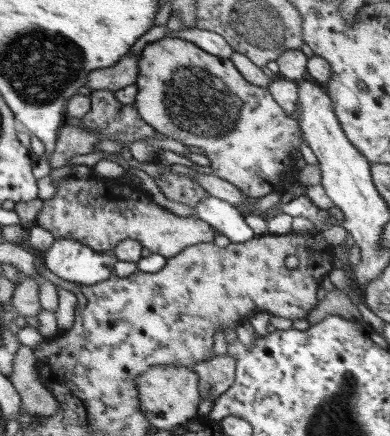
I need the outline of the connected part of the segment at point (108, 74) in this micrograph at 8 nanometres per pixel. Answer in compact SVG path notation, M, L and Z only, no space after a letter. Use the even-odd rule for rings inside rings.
M129 53L122 57L113 67L92 71L86 82L85 87L91 90L109 90L116 92L128 85L133 85L138 76L138 57L131 56Z

